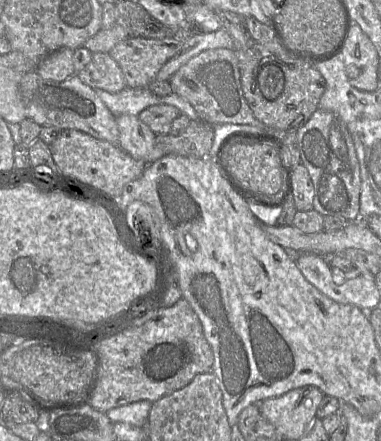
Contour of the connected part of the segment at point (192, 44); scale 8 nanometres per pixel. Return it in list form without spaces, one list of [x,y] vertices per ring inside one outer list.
[[[224,28],[217,31],[193,34],[184,43],[182,50],[162,66],[155,80],[164,81],[170,79],[191,58],[205,50],[216,48],[227,48],[236,51],[233,38]]]

